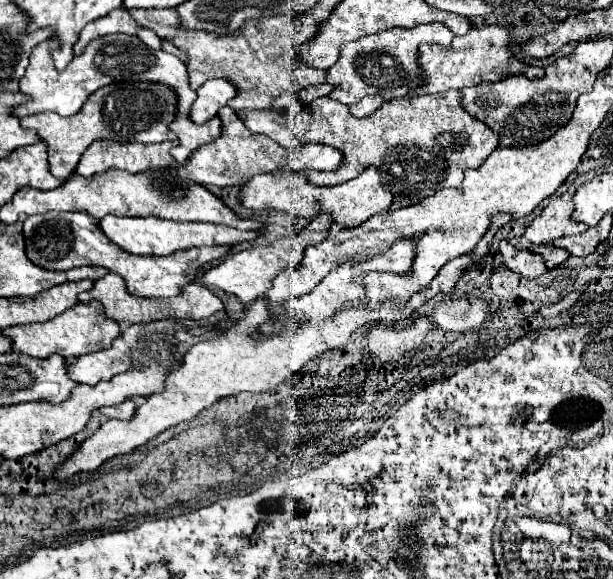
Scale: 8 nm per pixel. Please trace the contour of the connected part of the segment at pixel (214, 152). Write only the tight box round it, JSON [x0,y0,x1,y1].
[178,106,292,186]

